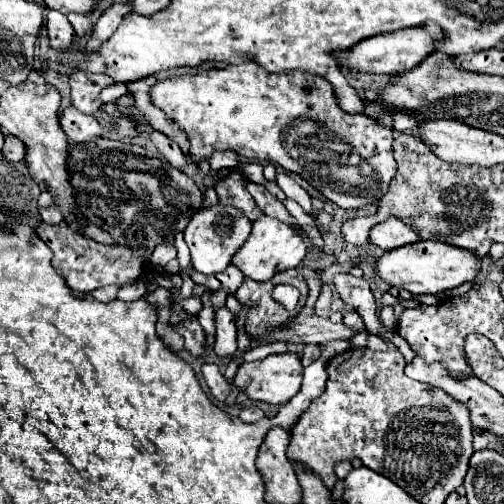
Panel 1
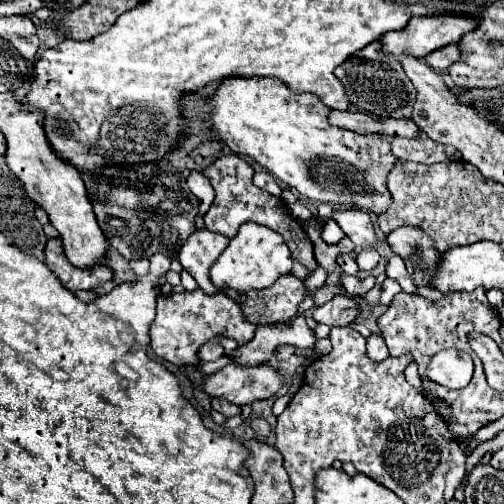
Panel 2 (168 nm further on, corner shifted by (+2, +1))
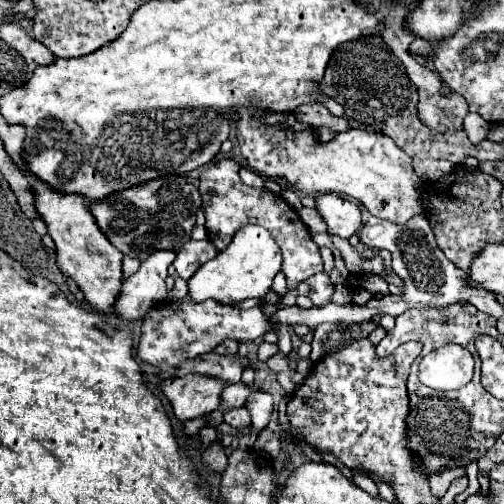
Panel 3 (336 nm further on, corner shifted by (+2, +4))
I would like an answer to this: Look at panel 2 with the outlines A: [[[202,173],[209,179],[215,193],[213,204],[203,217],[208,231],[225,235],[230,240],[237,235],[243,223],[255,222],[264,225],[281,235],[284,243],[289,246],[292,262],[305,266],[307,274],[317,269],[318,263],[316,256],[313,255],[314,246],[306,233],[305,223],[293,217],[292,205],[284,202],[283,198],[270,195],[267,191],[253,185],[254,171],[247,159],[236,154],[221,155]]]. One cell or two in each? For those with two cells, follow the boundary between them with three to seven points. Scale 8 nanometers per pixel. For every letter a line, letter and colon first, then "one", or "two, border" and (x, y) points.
A: one

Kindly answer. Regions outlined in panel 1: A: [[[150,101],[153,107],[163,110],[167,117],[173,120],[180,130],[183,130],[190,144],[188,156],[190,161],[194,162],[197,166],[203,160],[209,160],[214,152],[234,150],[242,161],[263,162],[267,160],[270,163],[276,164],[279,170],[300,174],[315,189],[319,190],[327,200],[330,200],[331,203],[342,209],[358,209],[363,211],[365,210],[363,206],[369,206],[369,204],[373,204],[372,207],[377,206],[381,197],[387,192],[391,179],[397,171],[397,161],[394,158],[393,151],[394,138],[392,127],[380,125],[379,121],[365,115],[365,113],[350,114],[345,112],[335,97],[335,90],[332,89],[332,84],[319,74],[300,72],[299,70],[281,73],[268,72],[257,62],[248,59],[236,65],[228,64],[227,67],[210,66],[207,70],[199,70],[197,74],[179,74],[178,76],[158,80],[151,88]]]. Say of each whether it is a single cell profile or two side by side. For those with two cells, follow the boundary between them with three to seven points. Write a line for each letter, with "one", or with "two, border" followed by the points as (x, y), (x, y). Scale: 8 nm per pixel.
A: one

